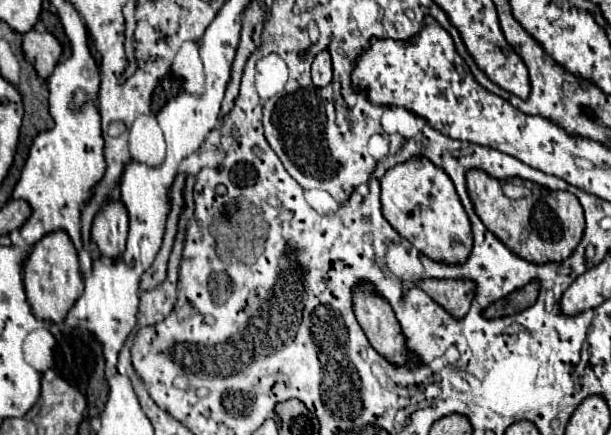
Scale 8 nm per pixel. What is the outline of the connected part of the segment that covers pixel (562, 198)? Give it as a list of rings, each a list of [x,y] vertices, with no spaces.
[[[481,169],[467,171],[467,191],[475,205],[477,215],[487,225],[491,233],[495,233],[515,255],[531,261],[531,263],[547,263],[547,261],[563,261],[567,259],[577,243],[583,237],[585,217],[583,207],[577,203],[577,197],[569,191],[549,191],[545,197],[521,197],[509,199],[503,195],[499,179],[487,175]]]

